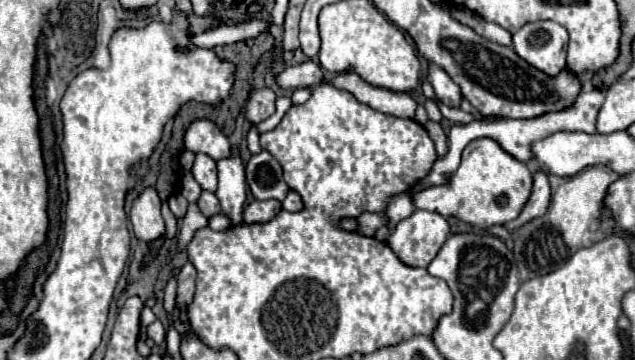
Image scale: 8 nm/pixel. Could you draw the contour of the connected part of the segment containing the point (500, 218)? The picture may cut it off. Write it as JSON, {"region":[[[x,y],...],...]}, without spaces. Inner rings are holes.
{"region":[[[491,139],[471,141],[463,149],[459,171],[447,185],[423,189],[415,195],[415,207],[439,213],[443,217],[457,217],[471,227],[489,229],[493,225],[505,225],[519,217],[523,205],[531,195],[531,171],[525,163],[515,161],[509,153],[503,153]]]}

